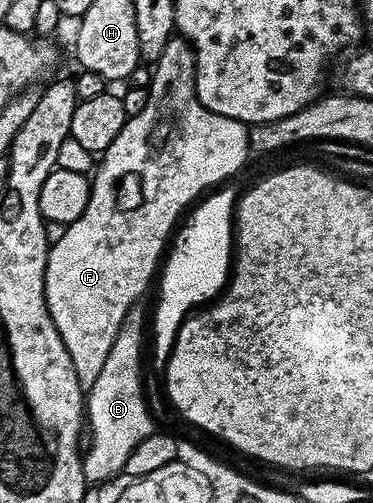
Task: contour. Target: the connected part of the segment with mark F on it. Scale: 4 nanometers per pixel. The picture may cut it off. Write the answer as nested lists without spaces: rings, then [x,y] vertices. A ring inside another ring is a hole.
[[[175,36],[168,40],[168,45],[164,48],[164,56],[160,56],[160,60],[153,63],[154,75],[151,76],[150,86],[148,85],[146,90],[144,112],[140,112],[140,116],[126,119],[124,128],[120,128],[120,136],[116,136],[116,140],[112,140],[112,144],[108,144],[108,148],[101,155],[100,161],[93,171],[90,195],[94,197],[94,214],[98,214],[98,218],[94,218],[94,222],[98,222],[98,226],[106,226],[106,230],[98,230],[98,234],[90,234],[90,210],[84,208],[83,214],[75,222],[65,227],[63,235],[52,243],[48,252],[46,271],[44,272],[44,296],[48,304],[48,312],[52,316],[52,324],[56,324],[56,332],[60,332],[60,340],[64,340],[64,348],[68,348],[68,356],[72,356],[72,364],[76,368],[76,380],[80,380],[83,391],[86,392],[89,392],[92,384],[96,384],[97,378],[100,377],[100,372],[104,369],[104,360],[108,360],[108,352],[112,352],[112,344],[116,344],[116,332],[120,332],[120,324],[124,324],[124,316],[128,316],[128,312],[133,306],[139,305],[140,299],[138,297],[149,288],[153,278],[155,281],[160,270],[160,263],[164,258],[164,251],[183,217],[182,209],[186,205],[189,207],[195,199],[205,195],[211,188],[225,183],[222,181],[232,177],[245,164],[246,157],[251,157],[252,154],[250,130],[245,125],[190,126],[190,53],[193,51],[194,49],[190,47],[189,42],[181,36]]]

